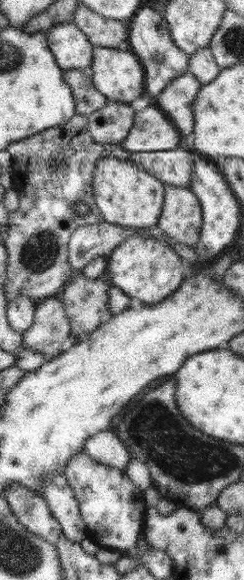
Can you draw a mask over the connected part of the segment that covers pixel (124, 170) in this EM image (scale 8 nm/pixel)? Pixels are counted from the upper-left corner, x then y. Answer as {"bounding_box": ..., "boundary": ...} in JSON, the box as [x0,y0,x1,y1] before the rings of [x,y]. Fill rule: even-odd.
{"bounding_box":[93,157,164,229],"boundary":[[[103,157],[93,171],[94,201],[104,222],[131,229],[155,227],[164,203],[164,184],[133,161]]]}

